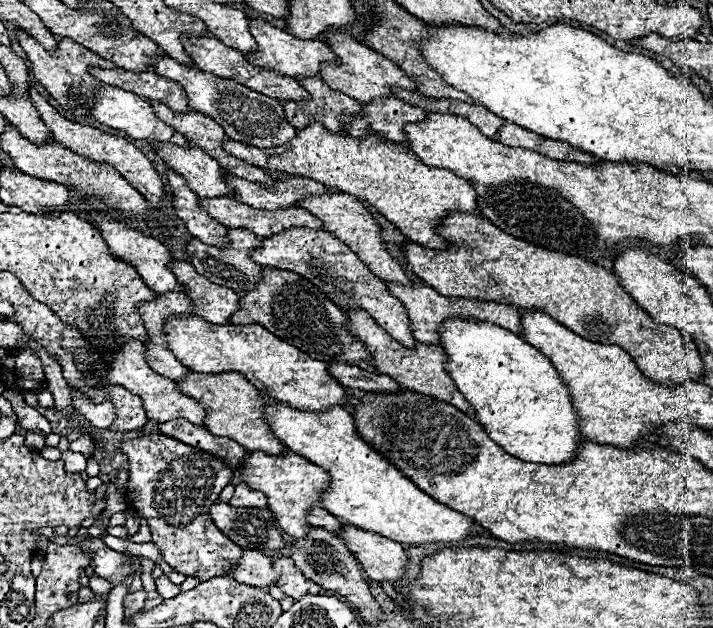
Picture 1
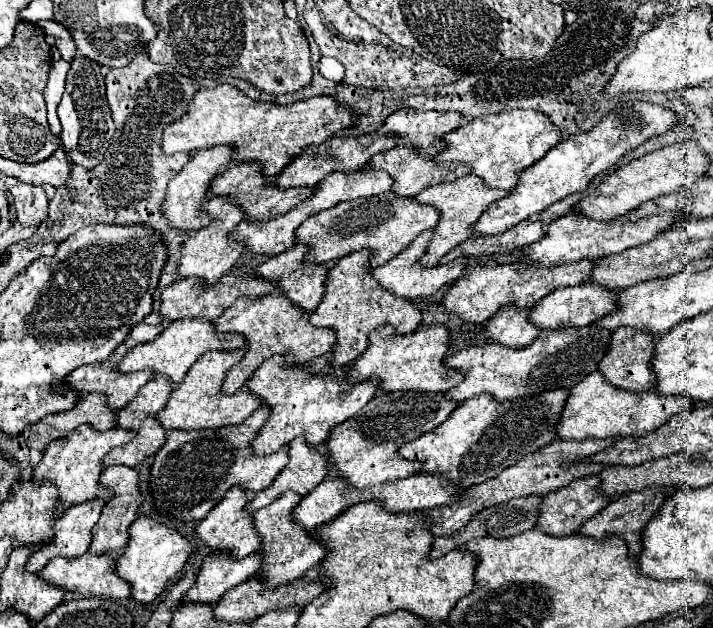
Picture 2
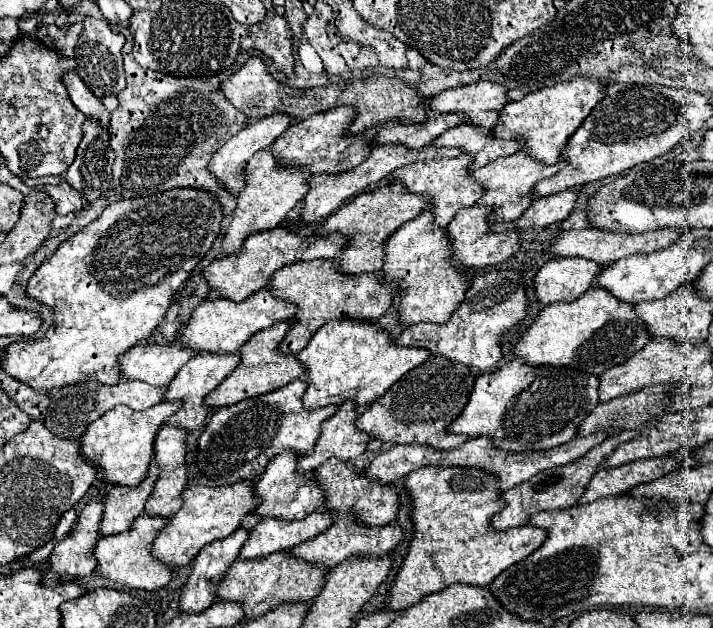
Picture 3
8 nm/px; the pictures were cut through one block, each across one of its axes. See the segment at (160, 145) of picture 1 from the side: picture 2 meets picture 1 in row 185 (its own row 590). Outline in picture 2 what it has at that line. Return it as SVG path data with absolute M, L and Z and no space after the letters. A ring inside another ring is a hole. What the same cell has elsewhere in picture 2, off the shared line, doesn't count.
M212 552L204 556L196 574L196 582L184 594L182 604L216 604L216 600L220 600L226 590L252 578L256 568L260 568L260 556L256 554L232 560L224 552Z

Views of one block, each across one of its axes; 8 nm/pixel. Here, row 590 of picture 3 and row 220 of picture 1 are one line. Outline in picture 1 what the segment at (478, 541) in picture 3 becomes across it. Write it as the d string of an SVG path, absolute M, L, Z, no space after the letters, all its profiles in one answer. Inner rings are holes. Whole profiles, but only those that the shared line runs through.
M308 124L296 132L296 138L292 138L288 146L260 150L236 140L226 140L224 150L252 166L306 176L320 182L330 192L344 192L362 202L368 202L396 228L400 228L404 236L430 250L444 248L446 242L436 234L434 228L436 222L450 214L450 210L472 212L480 216L476 206L476 192L470 182L444 168L426 166L408 146L400 148L398 142L388 142L378 134L352 138L344 134L332 134L320 124Z

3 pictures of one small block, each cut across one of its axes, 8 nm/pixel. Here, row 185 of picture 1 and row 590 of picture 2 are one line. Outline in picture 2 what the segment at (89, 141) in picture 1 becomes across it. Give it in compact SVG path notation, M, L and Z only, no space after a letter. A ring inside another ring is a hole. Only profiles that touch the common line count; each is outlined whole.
M140 516L130 526L130 540L124 550L124 554L116 560L116 574L126 580L132 588L132 598L140 604L150 604L154 598L162 594L168 580L174 578L182 566L186 564L190 552L194 550L192 542L184 538L180 532L166 528L164 524L158 524L146 516Z

